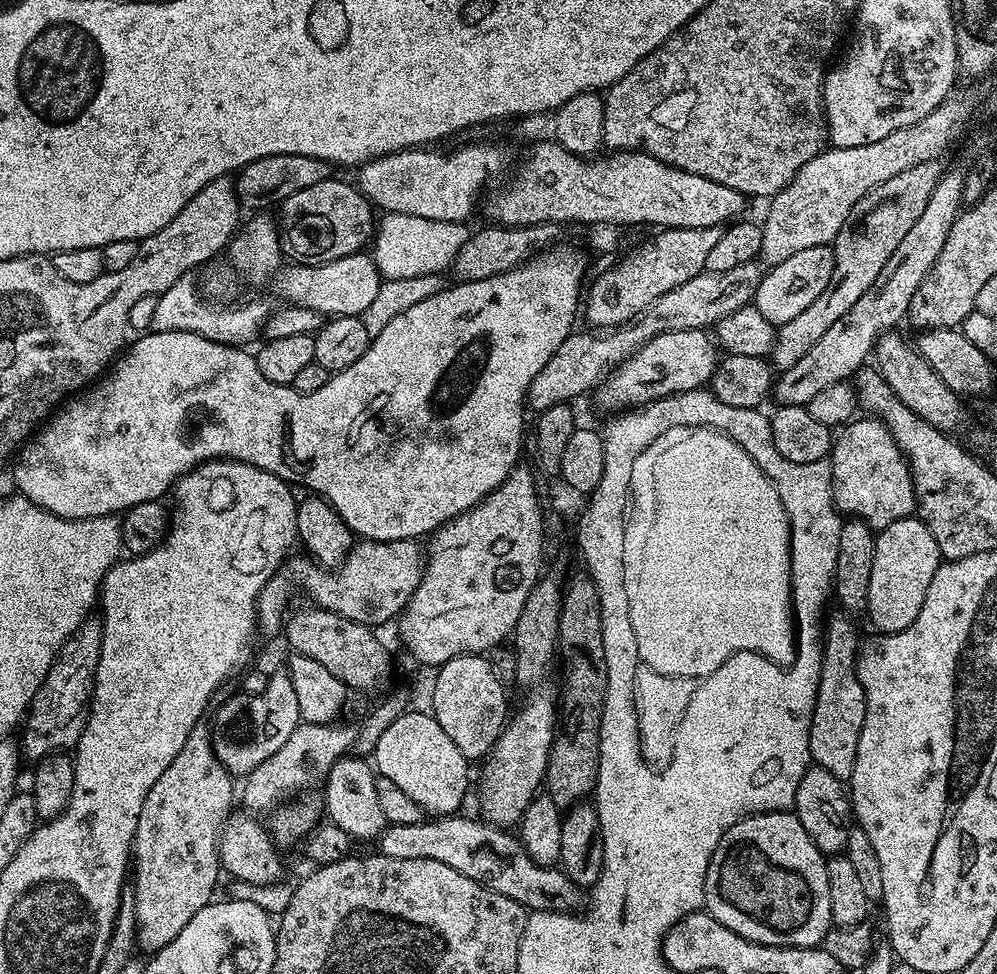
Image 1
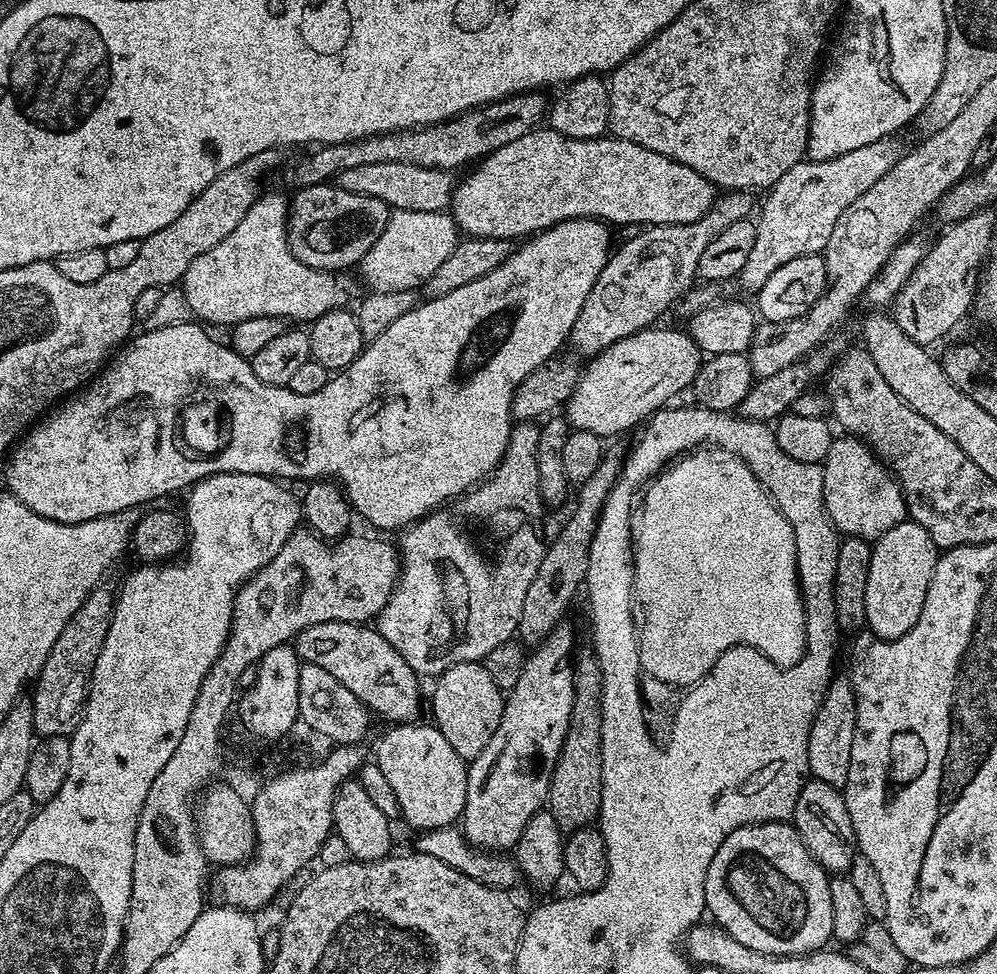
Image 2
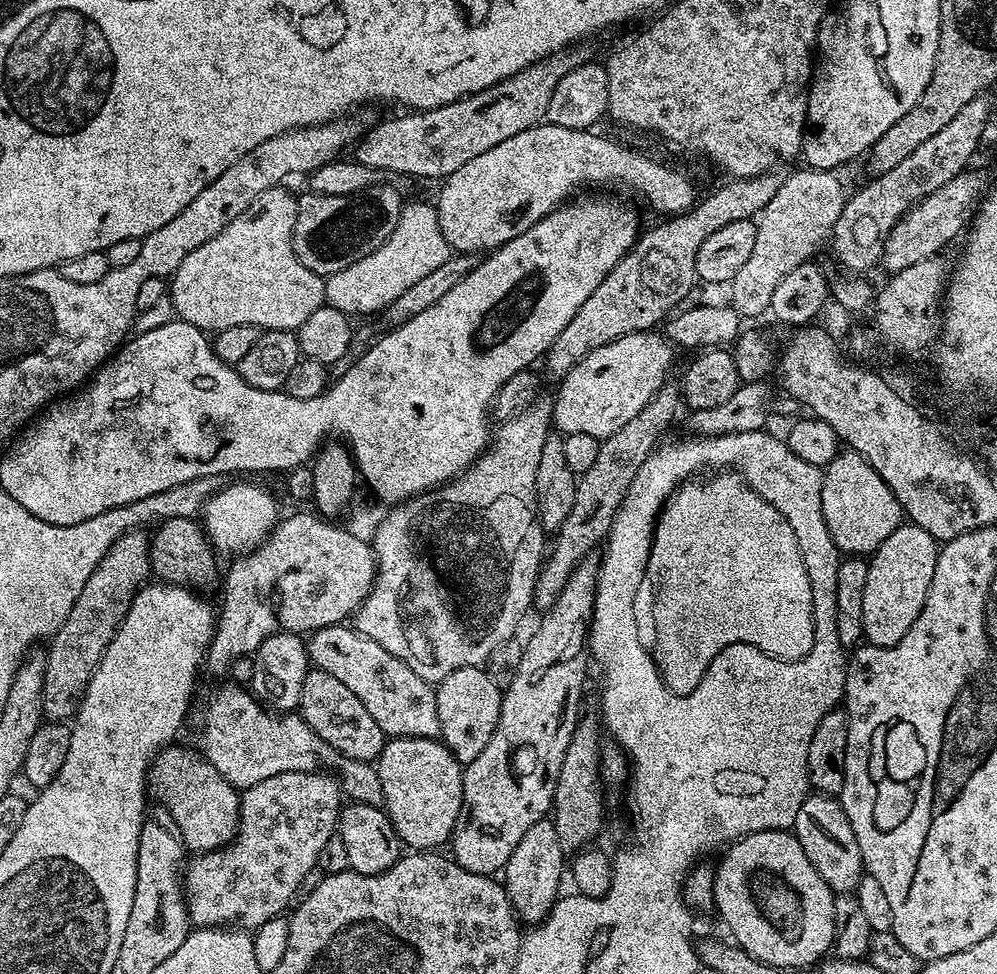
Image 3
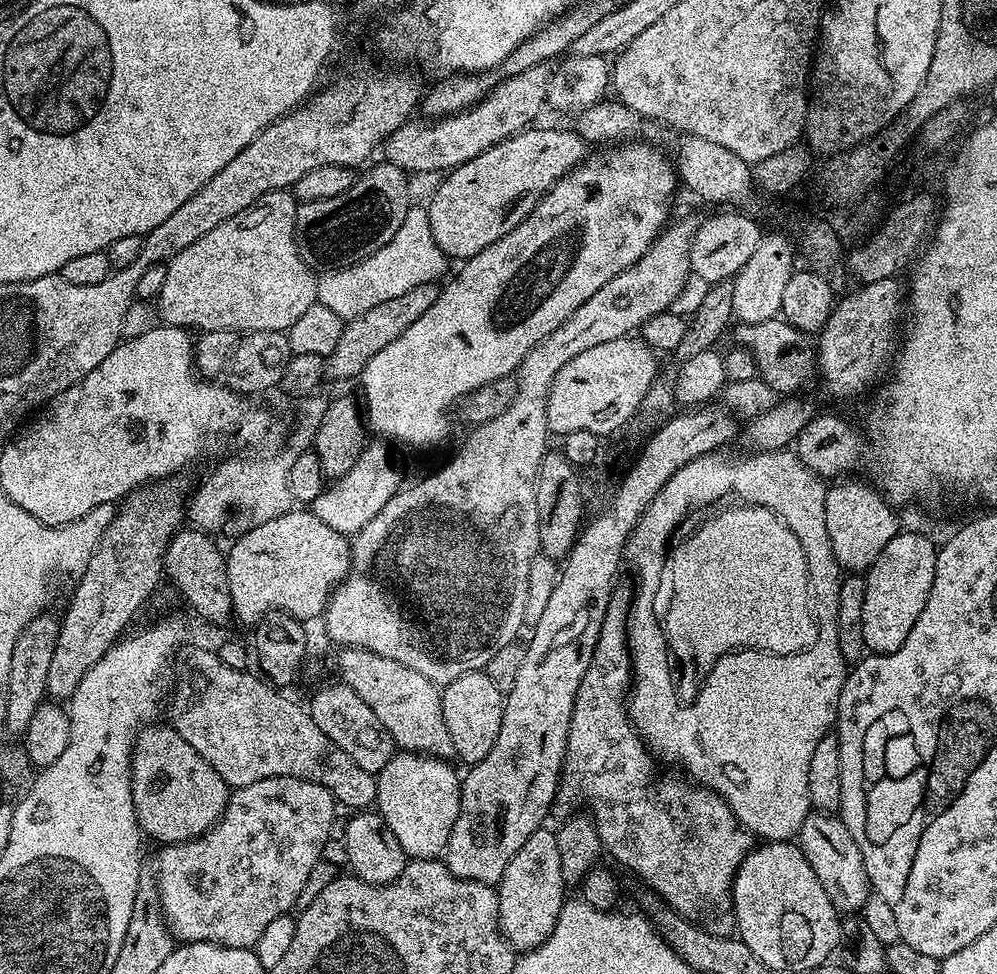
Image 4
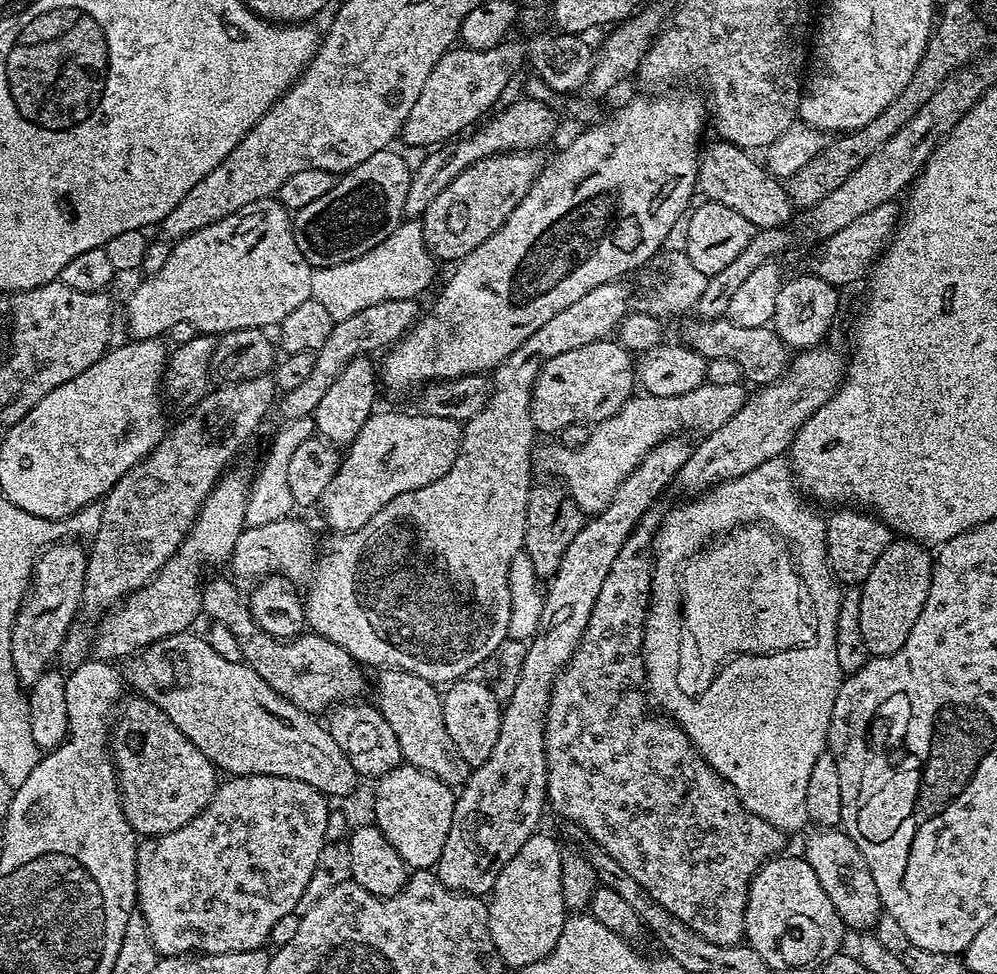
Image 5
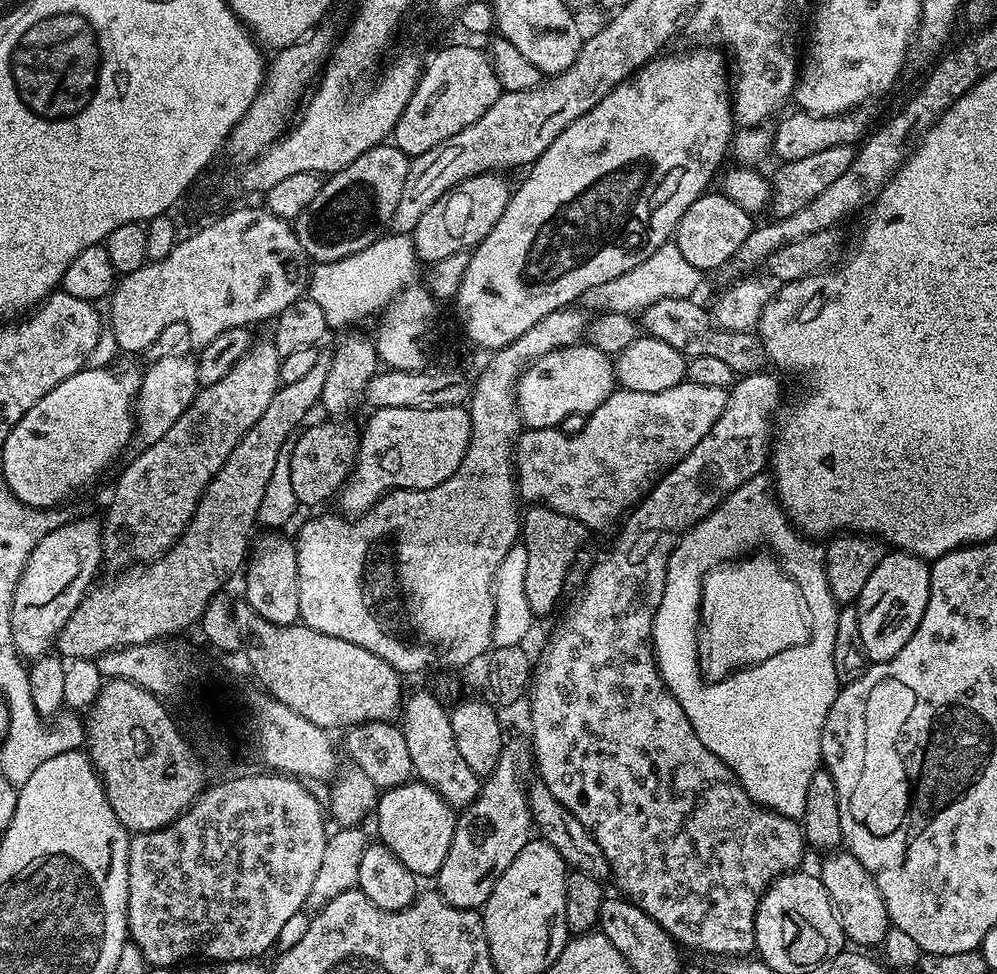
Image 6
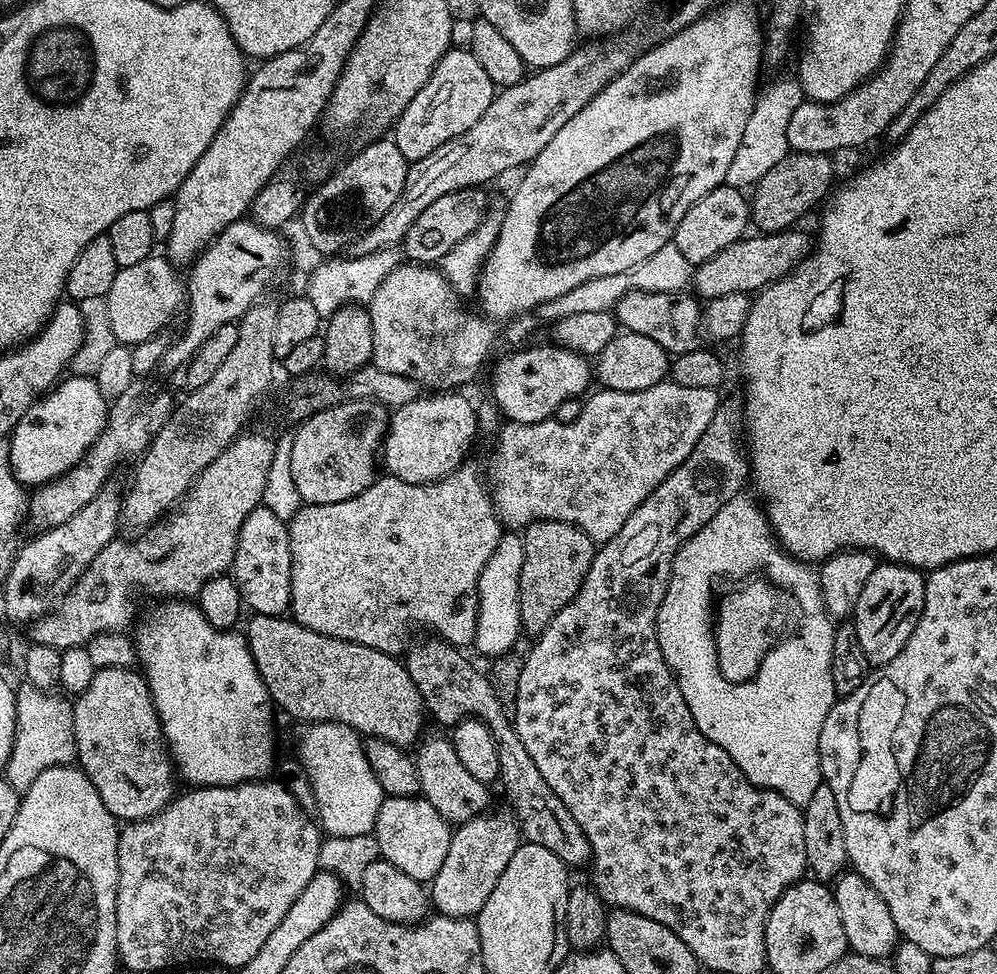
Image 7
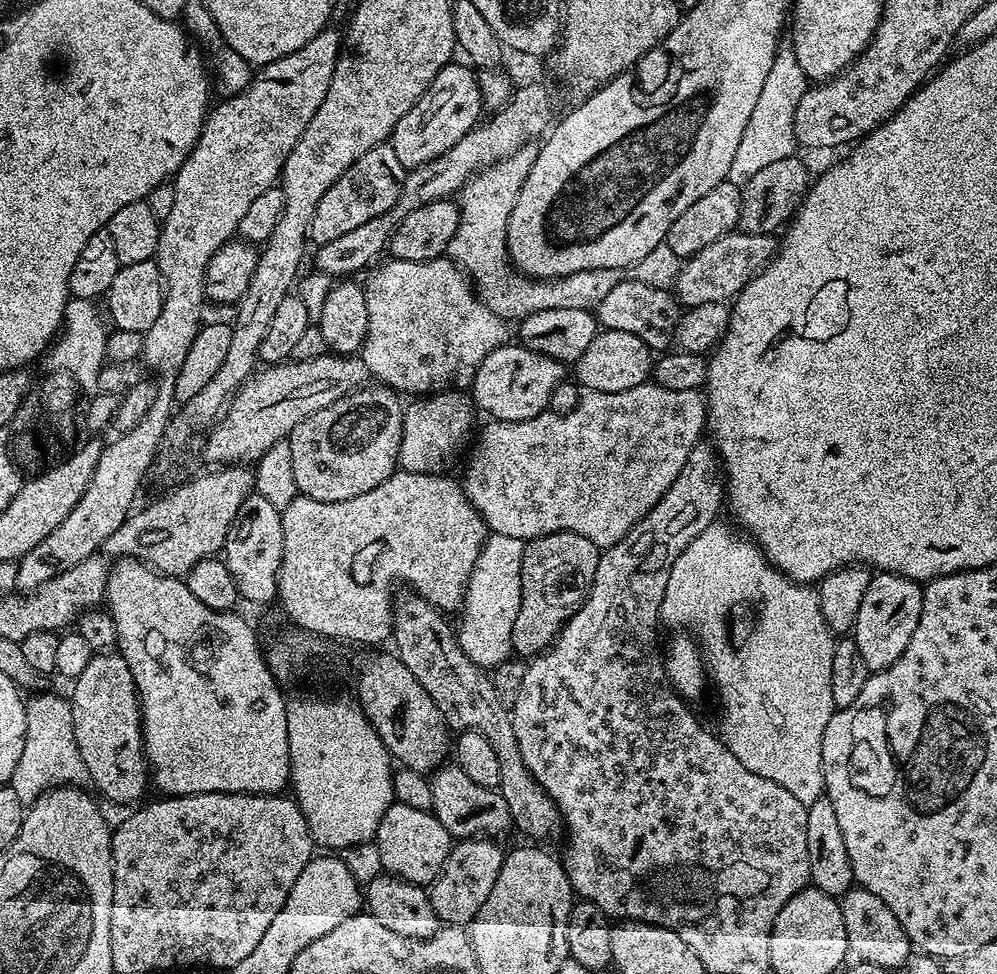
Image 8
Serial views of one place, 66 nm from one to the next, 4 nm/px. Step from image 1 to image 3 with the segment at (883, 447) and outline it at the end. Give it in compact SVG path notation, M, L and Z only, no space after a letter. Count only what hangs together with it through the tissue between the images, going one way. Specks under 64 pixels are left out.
M844 450L833 455L828 464L828 472L823 473L824 485L820 491L822 514L832 535L832 541L844 554L872 554L880 547L882 541L902 523L902 509L898 498L892 493L888 483L868 464L863 455L851 450Z

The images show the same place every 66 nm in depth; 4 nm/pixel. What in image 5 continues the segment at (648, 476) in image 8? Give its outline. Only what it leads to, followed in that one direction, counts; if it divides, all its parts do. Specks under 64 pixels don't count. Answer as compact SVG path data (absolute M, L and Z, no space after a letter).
M700 384L690 394L678 394L674 398L662 398L647 394L633 394L610 418L591 429L586 444L577 448L565 448L553 442L549 448L535 453L534 460L544 472L553 472L562 481L563 487L580 509L586 514L606 510L614 494L630 473L639 466L648 454L663 440L671 436L700 432L707 434L718 430L743 406L746 399L745 385L730 386Z

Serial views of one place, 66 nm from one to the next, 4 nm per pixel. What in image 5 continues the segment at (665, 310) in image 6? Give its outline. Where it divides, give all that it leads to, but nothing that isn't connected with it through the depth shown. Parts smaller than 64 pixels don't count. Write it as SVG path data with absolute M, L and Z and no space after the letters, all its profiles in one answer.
M692 318L684 328L683 343L692 348L705 361L712 359L732 359L756 386L775 384L784 375L790 364L790 349L772 326L738 326L732 320L701 320Z

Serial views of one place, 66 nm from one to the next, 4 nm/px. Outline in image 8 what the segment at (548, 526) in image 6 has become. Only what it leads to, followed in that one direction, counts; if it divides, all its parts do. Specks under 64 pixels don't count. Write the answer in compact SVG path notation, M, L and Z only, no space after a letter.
M555 532L539 536L527 541L522 554L522 570L520 585L522 598L518 606L518 614L512 618L512 650L517 657L533 658L552 647L556 635L564 629L564 624L576 613L594 582L594 570L598 570L601 549L596 547L590 538L582 538L582 534L573 532Z

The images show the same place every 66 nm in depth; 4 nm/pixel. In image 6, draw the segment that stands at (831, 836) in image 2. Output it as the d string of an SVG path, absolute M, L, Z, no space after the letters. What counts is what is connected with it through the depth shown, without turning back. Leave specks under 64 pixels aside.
M832 850L827 853L824 865L818 869L820 881L826 886L828 901L840 919L840 925L844 931L845 941L854 943L864 950L872 950L875 946L883 945L884 936L887 934L890 921L886 902L876 885L876 877L854 858L854 854L847 850Z

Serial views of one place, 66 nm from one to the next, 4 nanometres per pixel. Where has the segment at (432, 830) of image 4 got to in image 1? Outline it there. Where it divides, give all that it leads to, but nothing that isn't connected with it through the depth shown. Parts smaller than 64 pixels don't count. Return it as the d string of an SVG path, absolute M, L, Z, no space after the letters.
M409 710L394 718L394 723L383 732L382 738L378 738L374 768L379 775L390 778L390 782L406 790L407 797L414 798L414 802L433 817L461 811L460 803L468 792L470 762L427 711Z

